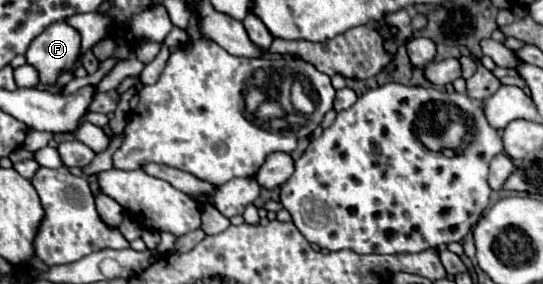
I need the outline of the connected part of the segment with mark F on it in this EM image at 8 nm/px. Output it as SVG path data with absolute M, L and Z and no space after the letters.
M66 21L52 23L26 51L26 61L38 71L42 85L52 85L80 59L80 33Z

